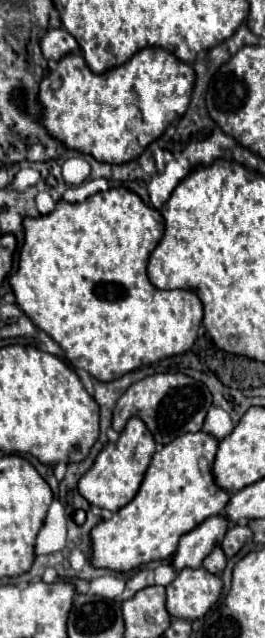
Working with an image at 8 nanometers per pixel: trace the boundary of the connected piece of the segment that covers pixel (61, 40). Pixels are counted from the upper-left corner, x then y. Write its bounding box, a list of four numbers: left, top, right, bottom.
[40,28,78,60]

